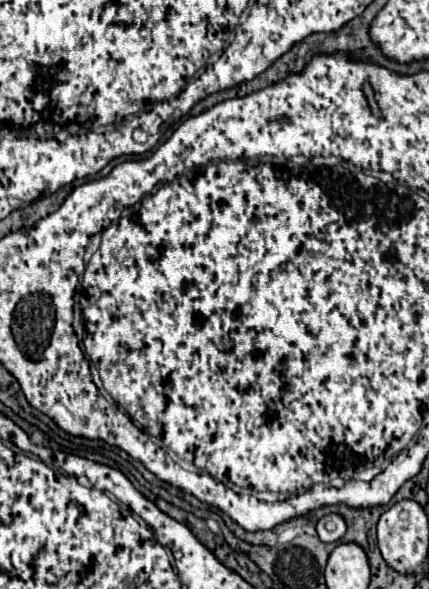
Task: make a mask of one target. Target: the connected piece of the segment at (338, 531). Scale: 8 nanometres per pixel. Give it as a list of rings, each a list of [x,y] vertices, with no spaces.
[[[329,513],[317,521],[317,535],[323,543],[335,543],[345,535],[345,521],[337,513]]]

